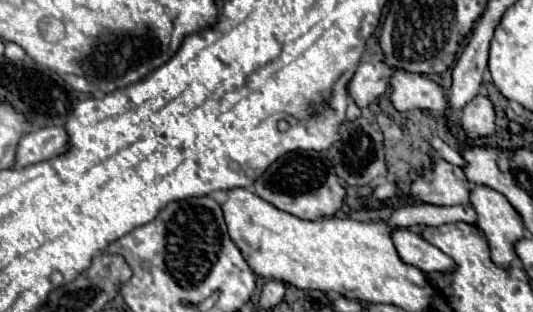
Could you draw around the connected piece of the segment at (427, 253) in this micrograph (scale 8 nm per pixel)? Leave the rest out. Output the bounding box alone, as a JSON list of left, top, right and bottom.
[391,229,453,273]

